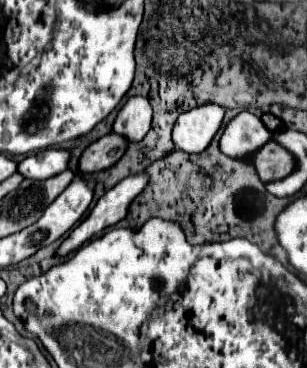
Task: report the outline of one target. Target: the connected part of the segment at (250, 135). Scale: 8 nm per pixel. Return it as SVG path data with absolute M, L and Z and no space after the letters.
M240 112L226 126L220 138L220 150L226 156L238 158L238 160L250 160L270 140L272 140L272 132L268 132L260 116L252 112Z

